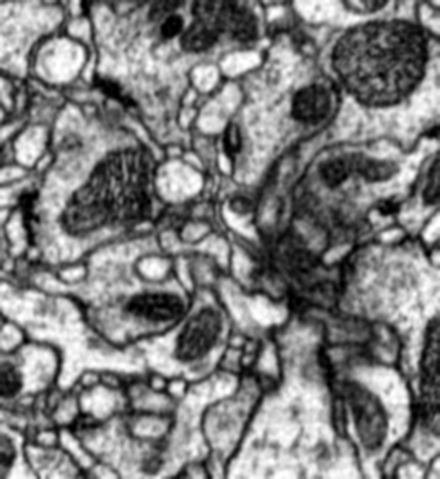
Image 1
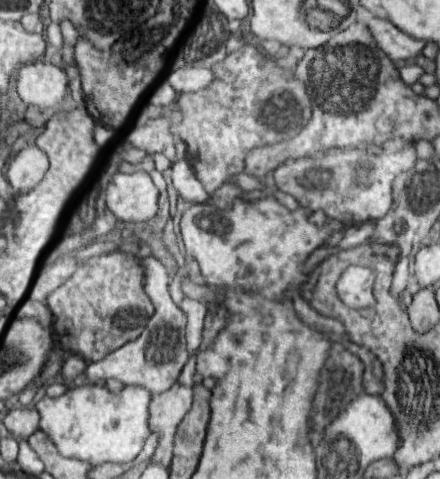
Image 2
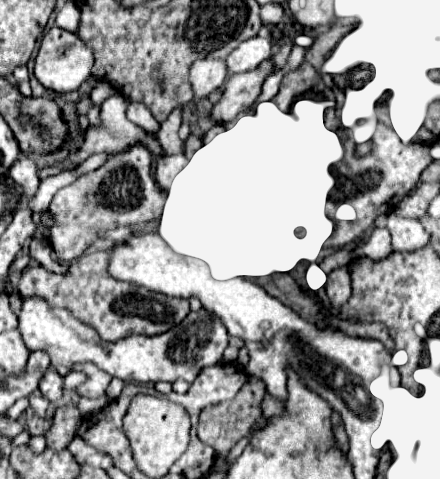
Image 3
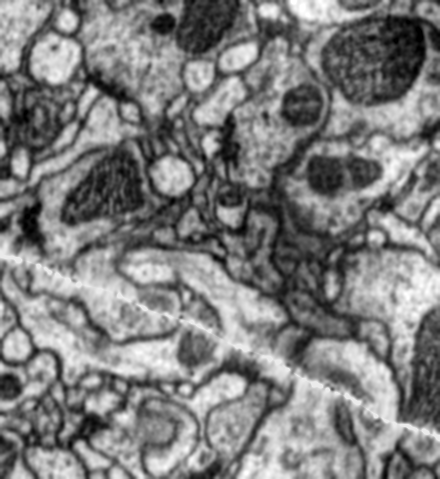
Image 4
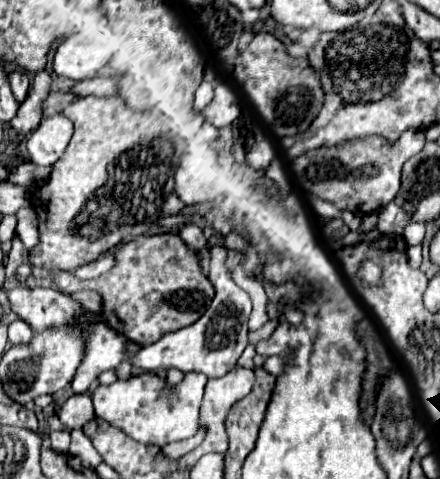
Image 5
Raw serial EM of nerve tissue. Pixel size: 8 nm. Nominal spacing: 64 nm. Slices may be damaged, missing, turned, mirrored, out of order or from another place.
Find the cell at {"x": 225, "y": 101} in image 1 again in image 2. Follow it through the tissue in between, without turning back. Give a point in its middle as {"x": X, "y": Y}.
{"x": 155, "y": 138}

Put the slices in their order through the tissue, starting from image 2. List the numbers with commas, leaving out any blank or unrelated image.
2, 5, 1, 4, 3

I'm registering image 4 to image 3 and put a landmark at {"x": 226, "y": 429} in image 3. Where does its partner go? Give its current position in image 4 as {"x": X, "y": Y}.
{"x": 232, "y": 431}

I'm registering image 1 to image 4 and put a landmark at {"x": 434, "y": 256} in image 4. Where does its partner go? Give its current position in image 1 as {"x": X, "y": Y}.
{"x": 439, "y": 258}

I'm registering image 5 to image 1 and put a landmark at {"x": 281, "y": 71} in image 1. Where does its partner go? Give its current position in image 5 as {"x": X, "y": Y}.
{"x": 258, "y": 76}

